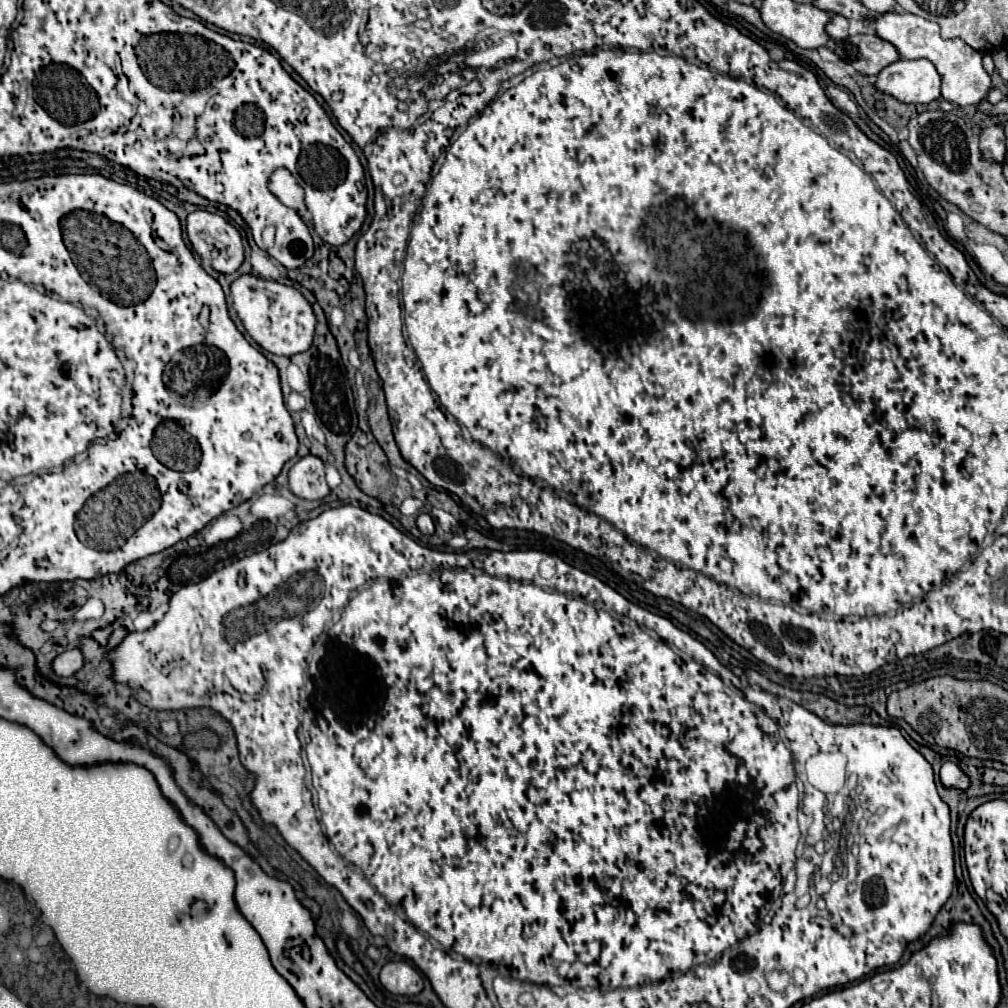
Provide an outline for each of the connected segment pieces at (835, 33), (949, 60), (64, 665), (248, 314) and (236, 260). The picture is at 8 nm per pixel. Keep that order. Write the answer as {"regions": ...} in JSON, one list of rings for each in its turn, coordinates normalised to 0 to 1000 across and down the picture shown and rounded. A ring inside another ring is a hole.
{"regions":[[[[826,15],[824,21],[818,25],[818,31],[824,39],[838,39],[840,37],[840,19],[834,15]]],[[[880,11],[876,15],[870,15],[862,19],[862,27],[868,31],[870,37],[876,41],[882,41],[894,55],[894,59],[922,59],[930,72],[934,74],[934,96],[949,102],[953,106],[957,104],[969,104],[975,100],[983,88],[983,76],[973,64],[973,53],[961,47],[955,39],[934,39],[932,25],[924,23],[916,17],[910,17],[900,11]]],[[[73,643],[61,648],[55,656],[53,656],[53,664],[57,670],[61,672],[70,672],[74,666],[78,666],[82,662],[82,650],[80,644]]],[[[239,273],[229,281],[231,305],[243,322],[243,328],[263,348],[273,352],[293,352],[305,348],[313,330],[313,313],[303,295],[293,287],[275,279],[263,279],[253,273]]],[[[188,211],[186,235],[191,249],[199,257],[207,257],[211,267],[217,271],[237,267],[243,257],[237,229],[215,211]]]]}

